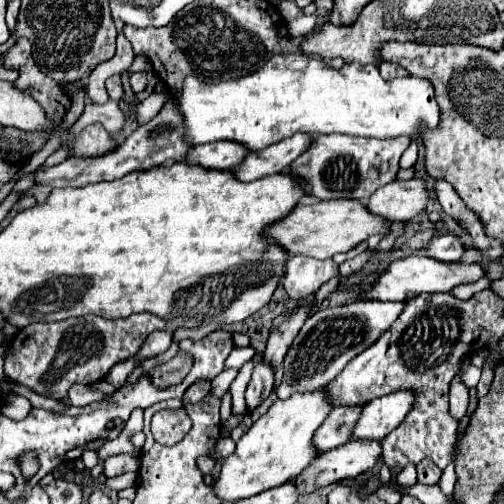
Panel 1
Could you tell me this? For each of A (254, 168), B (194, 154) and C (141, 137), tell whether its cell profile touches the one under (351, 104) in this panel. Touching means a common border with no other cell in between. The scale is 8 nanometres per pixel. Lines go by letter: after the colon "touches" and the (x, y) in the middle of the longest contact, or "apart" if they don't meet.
A: touches (281, 140)
B: touches (223, 141)
C: touches (181, 125)

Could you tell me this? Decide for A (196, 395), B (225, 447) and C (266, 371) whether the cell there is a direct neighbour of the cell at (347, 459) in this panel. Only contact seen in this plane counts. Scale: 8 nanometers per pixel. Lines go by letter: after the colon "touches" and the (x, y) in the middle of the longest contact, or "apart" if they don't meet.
A: apart
B: apart
C: apart

